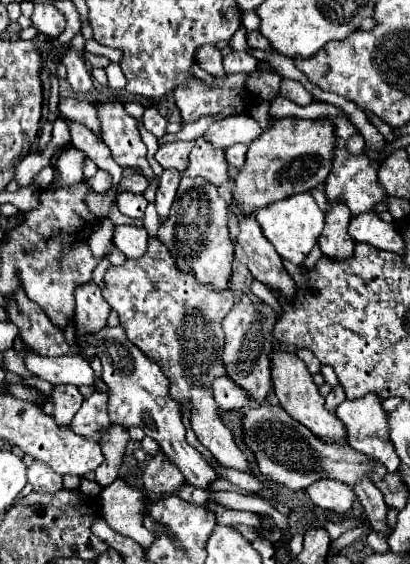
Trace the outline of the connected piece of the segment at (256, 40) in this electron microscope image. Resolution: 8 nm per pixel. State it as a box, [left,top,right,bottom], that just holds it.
[246,29,270,51]

